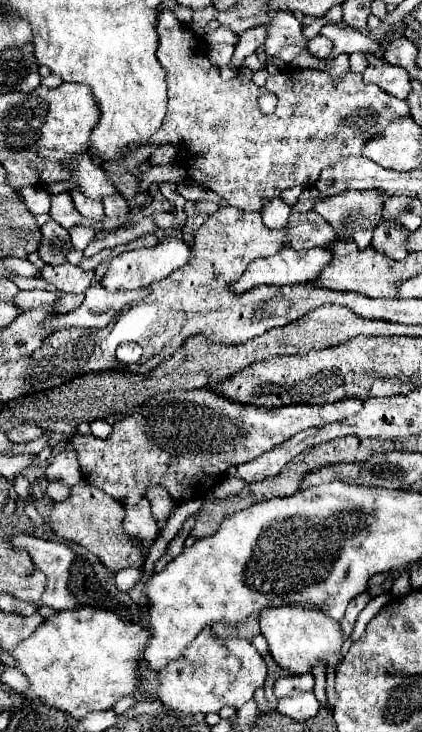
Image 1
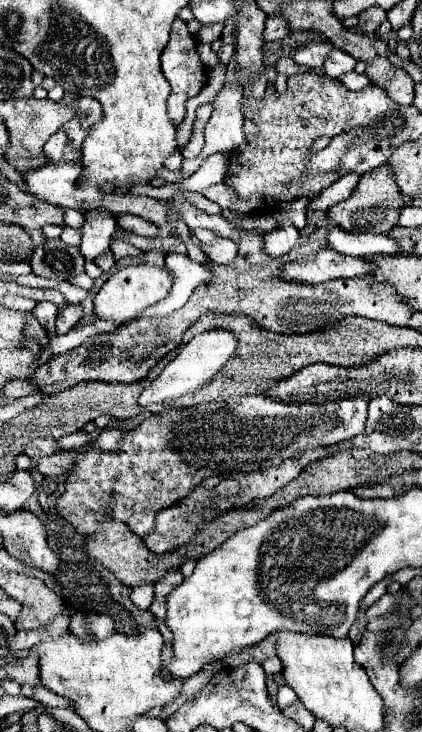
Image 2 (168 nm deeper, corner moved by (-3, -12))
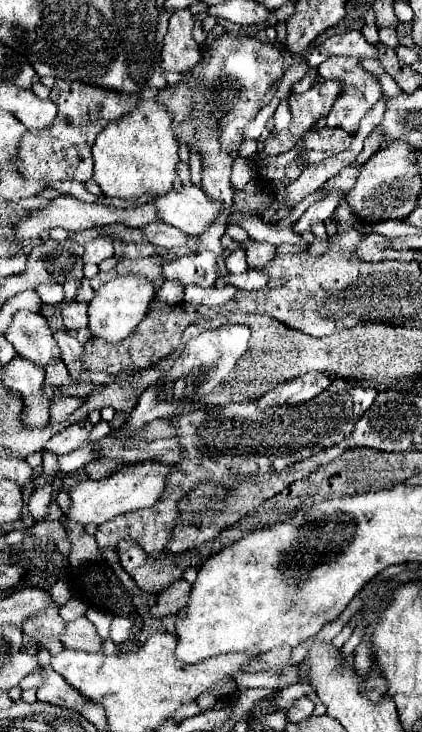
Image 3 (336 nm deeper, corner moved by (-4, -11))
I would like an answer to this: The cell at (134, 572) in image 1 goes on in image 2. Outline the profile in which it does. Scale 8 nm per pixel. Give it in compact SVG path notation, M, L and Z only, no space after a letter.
M141 584L137 588L131 588L131 602L143 610L147 610L153 602L153 584Z

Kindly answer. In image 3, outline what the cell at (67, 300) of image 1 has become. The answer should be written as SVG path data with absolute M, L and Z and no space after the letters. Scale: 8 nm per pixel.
M70 301L70 303L64 303L62 305L62 319L64 319L64 327L66 329L51 329L51 319L46 319L53 337L56 331L74 331L74 329L80 329L80 327L86 327L88 325L88 315L86 315L86 309L88 305L86 303L78 303L78 301Z

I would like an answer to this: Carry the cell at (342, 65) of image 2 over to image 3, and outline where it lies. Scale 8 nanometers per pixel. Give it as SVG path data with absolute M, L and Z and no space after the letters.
M330 57L330 59L326 59L326 63L322 63L318 67L318 73L320 73L320 77L338 79L344 85L342 93L338 95L338 101L334 101L332 111L326 117L328 127L340 127L348 133L354 133L358 129L358 123L364 117L364 113L382 97L382 87L378 83L378 79L374 75L370 75L366 69L362 69L360 61L354 57Z

